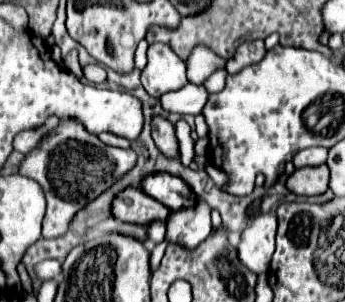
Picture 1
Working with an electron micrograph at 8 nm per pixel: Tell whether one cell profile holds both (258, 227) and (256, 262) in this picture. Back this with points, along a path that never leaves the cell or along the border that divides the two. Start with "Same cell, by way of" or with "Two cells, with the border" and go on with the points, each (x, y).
Same cell, by way of (259, 253)

